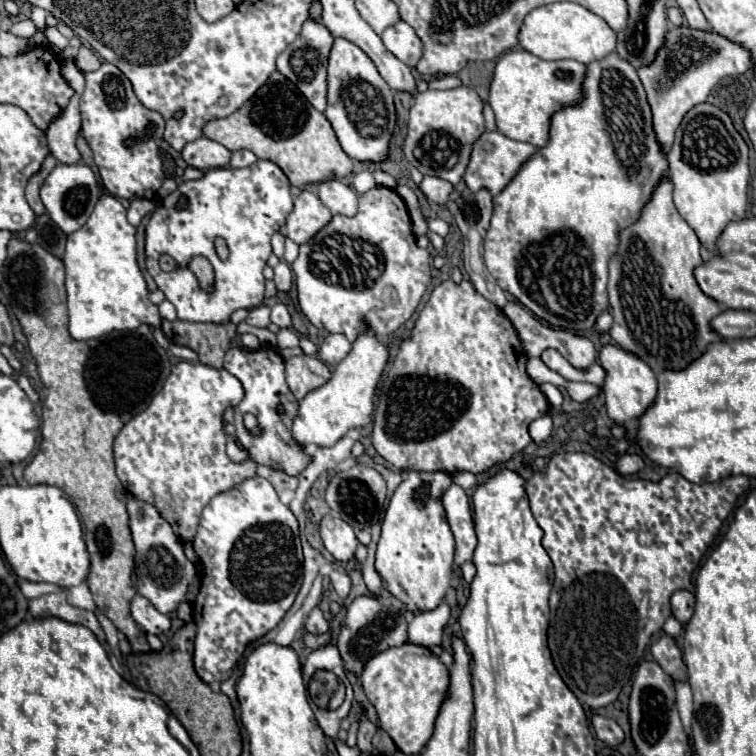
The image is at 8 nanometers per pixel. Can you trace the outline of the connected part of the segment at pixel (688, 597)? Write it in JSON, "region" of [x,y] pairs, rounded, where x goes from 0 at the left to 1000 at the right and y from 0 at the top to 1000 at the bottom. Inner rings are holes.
{"region":[[[896,782],[888,787],[888,811],[901,827],[906,827],[914,819],[917,800],[919,800],[919,790],[911,782]]]}

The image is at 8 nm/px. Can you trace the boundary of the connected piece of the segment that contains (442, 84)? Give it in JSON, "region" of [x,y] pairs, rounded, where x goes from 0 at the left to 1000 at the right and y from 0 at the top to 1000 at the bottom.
{"region":[[[589,99],[589,102],[583,102],[583,104],[573,102],[573,104],[567,107],[567,115],[570,115],[570,118],[599,118],[599,115],[607,115],[607,112],[610,112],[610,107],[607,107],[604,102],[599,102],[599,99]]]}

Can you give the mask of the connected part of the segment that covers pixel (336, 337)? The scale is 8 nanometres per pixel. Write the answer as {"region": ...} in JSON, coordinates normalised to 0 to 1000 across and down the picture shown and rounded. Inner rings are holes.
{"region":[[[440,440],[440,443],[433,443],[430,451],[425,454],[422,459],[422,475],[438,485],[443,485],[446,480],[451,480],[459,467],[464,464],[464,454],[448,443],[448,440]]]}

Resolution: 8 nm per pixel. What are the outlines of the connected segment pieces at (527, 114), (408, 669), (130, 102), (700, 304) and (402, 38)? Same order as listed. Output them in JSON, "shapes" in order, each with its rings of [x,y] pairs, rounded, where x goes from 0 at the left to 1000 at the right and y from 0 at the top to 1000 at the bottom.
{"shapes":[[[[689,62],[665,70],[655,83],[647,118],[647,139],[655,147],[657,173],[673,184],[718,194],[726,184],[726,155],[737,144],[769,131],[771,99],[774,86],[758,78],[721,81]]],[[[538,848],[491,869],[480,880],[478,903],[485,925],[499,938],[504,964],[515,970],[530,996],[552,999],[573,972],[573,956],[594,906],[594,885],[578,874],[570,858]]],[[[136,81],[134,89],[112,99],[112,120],[107,128],[110,181],[115,184],[134,239],[142,253],[163,263],[202,263],[213,247],[216,216],[210,208],[210,189],[216,184],[218,157],[187,139],[179,128],[171,104],[147,83]]],[[[877,234],[856,271],[848,276],[843,295],[827,300],[819,311],[819,329],[806,345],[806,403],[811,417],[811,430],[806,443],[829,464],[840,467],[845,475],[858,480],[866,493],[874,488],[903,488],[927,467],[933,459],[951,448],[948,440],[940,438],[938,425],[954,414],[951,401],[938,396],[922,377],[917,366],[917,356],[930,348],[925,337],[925,316],[911,295],[898,284],[890,269],[890,242],[885,234]]],[[[525,28],[522,33],[512,36],[504,44],[504,54],[509,57],[509,62],[525,75],[530,78],[536,86],[549,89],[549,83],[557,75],[557,54],[549,46],[546,36],[538,33],[536,28]]]]}

